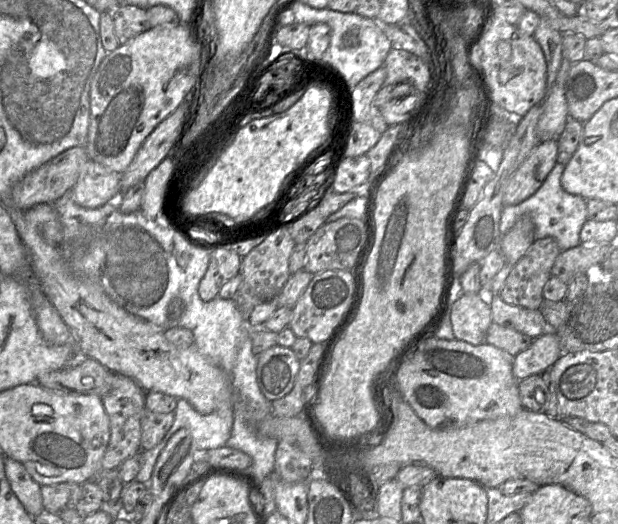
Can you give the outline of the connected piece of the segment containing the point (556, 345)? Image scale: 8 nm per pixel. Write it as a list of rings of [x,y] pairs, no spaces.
[[[554,333],[542,334],[533,340],[530,347],[513,358],[512,372],[518,380],[531,375],[541,375],[561,356],[559,338]]]

